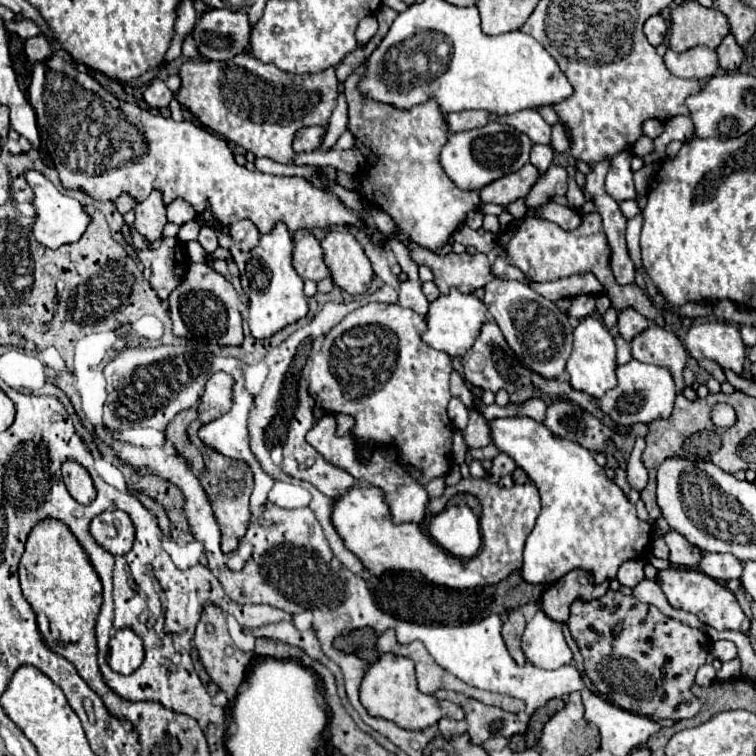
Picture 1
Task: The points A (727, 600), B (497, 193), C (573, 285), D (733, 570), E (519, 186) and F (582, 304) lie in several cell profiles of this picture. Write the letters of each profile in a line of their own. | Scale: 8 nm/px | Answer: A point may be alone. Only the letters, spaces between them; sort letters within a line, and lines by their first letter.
A
B E
C
D
F

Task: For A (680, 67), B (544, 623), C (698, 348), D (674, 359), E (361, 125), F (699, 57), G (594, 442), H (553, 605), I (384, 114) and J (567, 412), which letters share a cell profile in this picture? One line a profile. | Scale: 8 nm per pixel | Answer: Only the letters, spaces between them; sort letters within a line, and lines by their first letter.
A F
B
C
D
E I
G J
H

